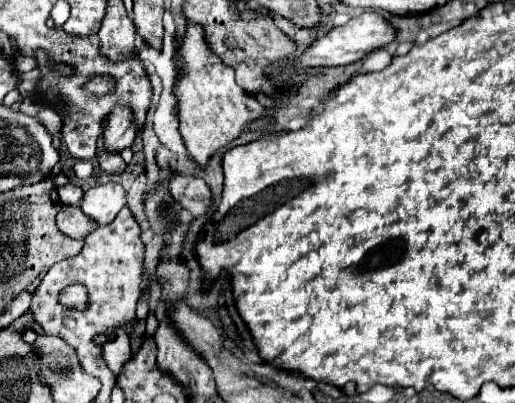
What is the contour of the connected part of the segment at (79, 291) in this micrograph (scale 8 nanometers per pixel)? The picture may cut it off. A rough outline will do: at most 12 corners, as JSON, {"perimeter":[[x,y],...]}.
{"perimeter":[[83,286],[63,290],[67,306],[83,310],[87,296]]}

